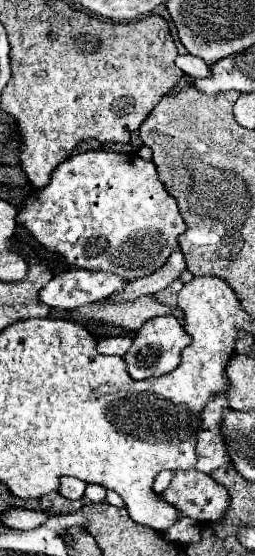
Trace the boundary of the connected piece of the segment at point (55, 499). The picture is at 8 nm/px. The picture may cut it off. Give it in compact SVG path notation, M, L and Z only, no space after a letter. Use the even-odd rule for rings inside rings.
M52 492L52 494L46 494L40 498L40 510L52 512L52 514L74 514L80 508L82 508L80 500L62 498L62 494L58 494L58 492Z

